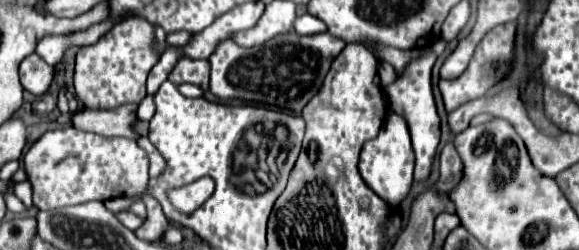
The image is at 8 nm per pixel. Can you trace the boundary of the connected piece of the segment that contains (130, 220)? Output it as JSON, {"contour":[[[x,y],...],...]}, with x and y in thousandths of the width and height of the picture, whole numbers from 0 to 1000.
{"contour":[[[221,844],[221,852],[207,852],[207,860],[200,860],[204,868],[204,884],[211,892],[211,900],[218,900],[221,916],[228,916],[228,924],[235,924],[249,884],[242,876],[242,868],[235,868],[228,844]]]}

